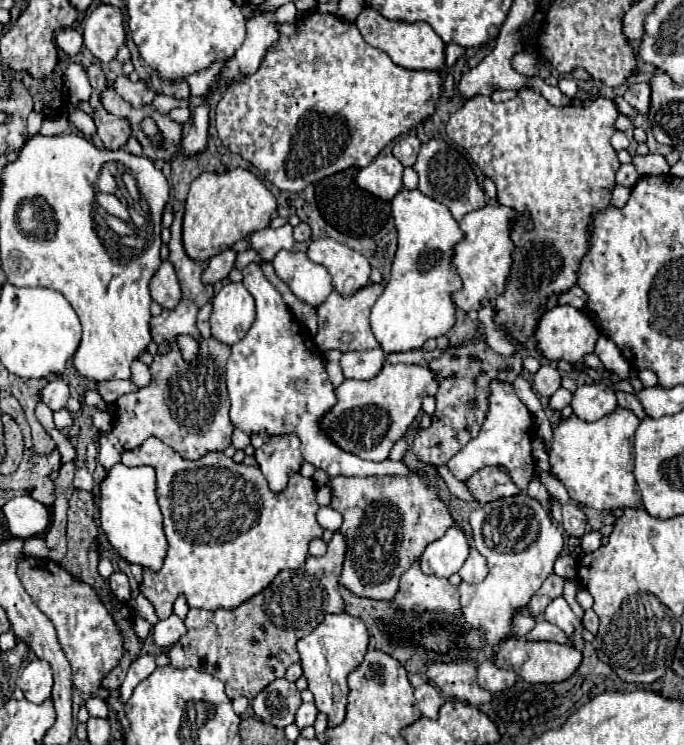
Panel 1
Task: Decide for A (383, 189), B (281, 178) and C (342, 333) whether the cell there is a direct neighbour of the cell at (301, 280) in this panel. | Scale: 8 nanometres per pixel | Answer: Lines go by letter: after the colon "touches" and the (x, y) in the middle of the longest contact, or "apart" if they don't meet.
A: apart
B: apart
C: touches (324, 299)

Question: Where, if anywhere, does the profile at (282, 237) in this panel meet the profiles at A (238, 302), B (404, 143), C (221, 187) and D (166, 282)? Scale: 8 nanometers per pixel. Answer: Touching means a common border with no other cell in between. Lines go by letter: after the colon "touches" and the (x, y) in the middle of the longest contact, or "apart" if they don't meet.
A: apart
B: apart
C: touches (257, 230)
D: apart

